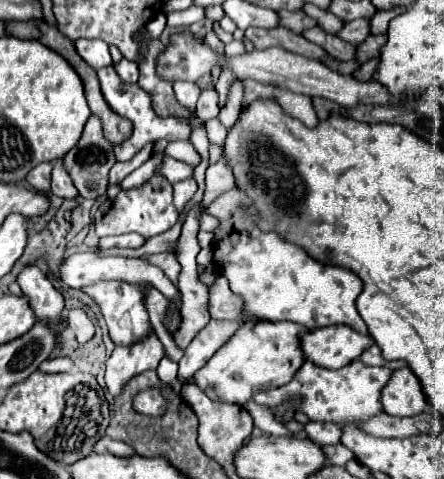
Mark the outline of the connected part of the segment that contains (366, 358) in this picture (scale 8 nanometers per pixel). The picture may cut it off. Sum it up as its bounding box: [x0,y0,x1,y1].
[360,344,406,370]

